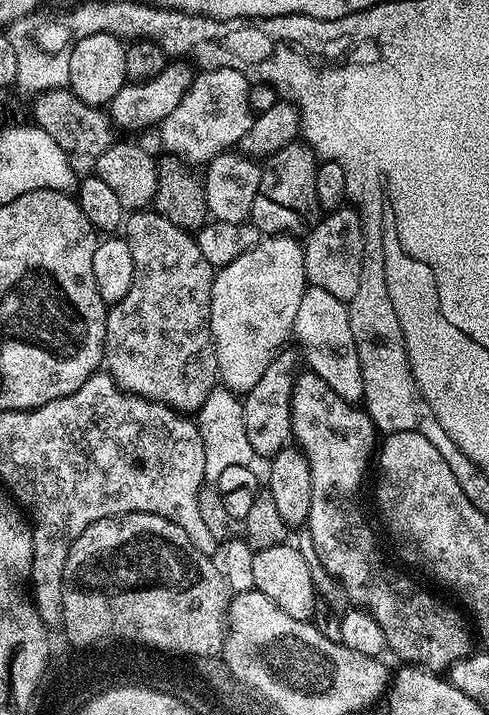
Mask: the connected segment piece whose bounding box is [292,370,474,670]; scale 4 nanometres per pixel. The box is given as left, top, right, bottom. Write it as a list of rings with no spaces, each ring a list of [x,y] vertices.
[[[301,371],[297,375],[292,389],[292,434],[295,443],[302,449],[311,466],[312,497],[306,525],[307,531],[311,532],[310,539],[319,553],[323,567],[340,584],[349,584],[350,587],[360,591],[367,611],[371,612],[382,626],[388,639],[388,647],[405,657],[413,656],[416,659],[413,661],[423,662],[441,670],[447,669],[456,660],[464,658],[473,651],[473,633],[470,631],[469,621],[467,624],[458,609],[443,604],[434,593],[419,588],[410,577],[403,576],[398,569],[391,568],[384,561],[384,552],[376,545],[376,532],[368,525],[368,516],[364,513],[363,502],[360,501],[360,491],[364,488],[364,475],[367,472],[369,475],[370,472],[370,457],[378,448],[378,429],[375,421],[363,407],[355,408],[344,400],[347,399],[331,388],[323,378],[317,376],[315,371]]]

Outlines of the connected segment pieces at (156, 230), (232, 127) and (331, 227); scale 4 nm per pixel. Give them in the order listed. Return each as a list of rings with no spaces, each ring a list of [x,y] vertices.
[[[133,211],[126,220],[126,239],[134,254],[134,282],[130,282],[126,298],[108,309],[104,339],[106,368],[121,388],[192,414],[200,409],[218,384],[215,342],[211,332],[214,269],[210,262],[206,262],[202,250],[198,250],[193,233],[170,222],[163,211],[152,211]]]
[[[209,68],[199,73],[184,98],[180,100],[180,104],[172,111],[160,125],[162,131],[162,140],[167,151],[180,156],[187,156],[189,161],[208,163],[219,152],[227,152],[235,149],[239,145],[243,135],[250,130],[254,113],[250,106],[250,90],[252,84],[249,77],[245,76],[243,71],[238,68]]]
[[[340,209],[321,215],[303,241],[307,283],[313,288],[330,290],[334,298],[350,302],[356,293],[360,273],[360,228],[356,214]]]

